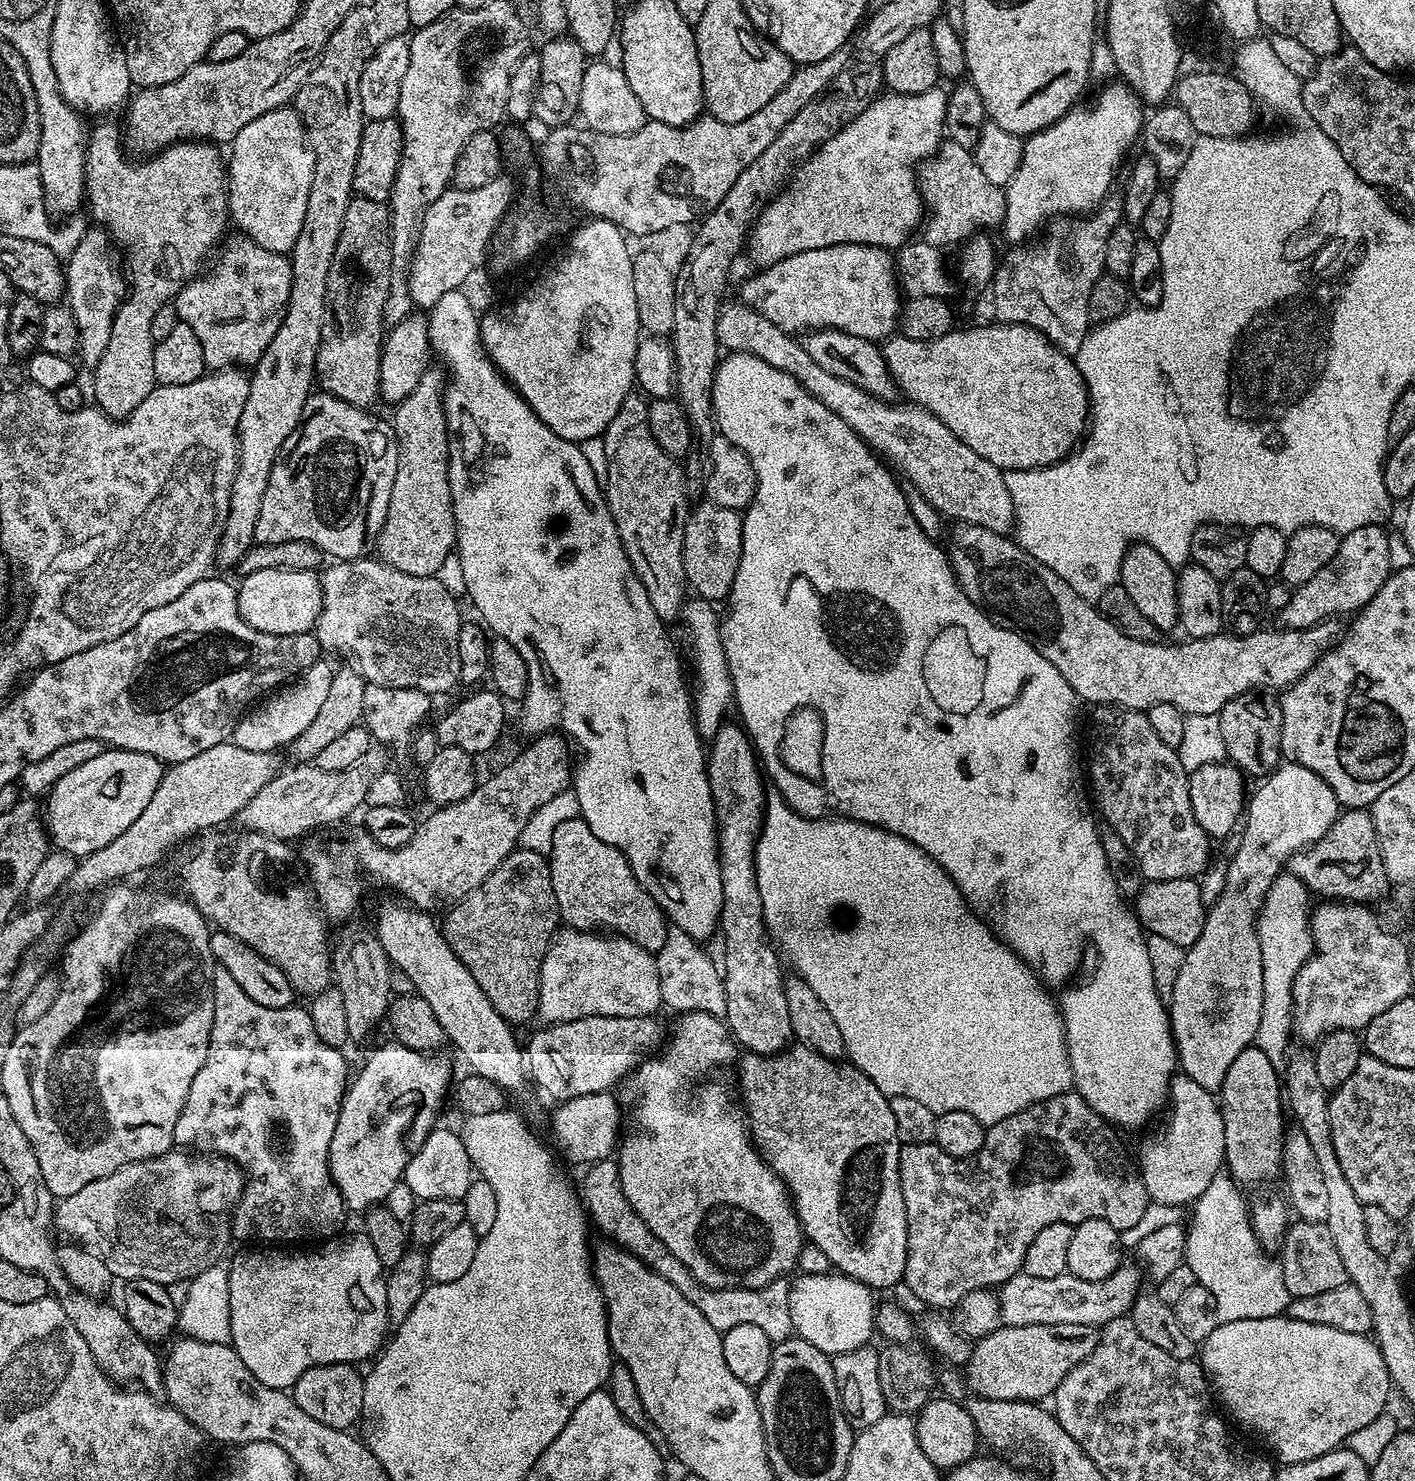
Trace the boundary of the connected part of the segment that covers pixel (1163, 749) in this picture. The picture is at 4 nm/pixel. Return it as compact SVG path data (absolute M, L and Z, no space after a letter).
M1100 706L1093 712L1096 713L1092 716L1092 757L1088 764L1086 760L1086 772L1092 775L1090 792L1102 820L1104 815L1103 823L1113 828L1118 838L1130 846L1130 854L1134 854L1140 875L1145 881L1199 877L1199 872L1208 864L1213 841L1194 818L1188 789L1190 773L1182 766L1179 751L1166 746L1166 742L1154 734L1144 712L1111 706Z

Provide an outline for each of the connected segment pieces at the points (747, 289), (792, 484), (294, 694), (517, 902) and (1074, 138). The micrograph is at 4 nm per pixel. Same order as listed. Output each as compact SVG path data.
M835 244L818 250L806 250L757 272L760 273L741 286L739 303L753 308L762 314L762 318L774 322L774 326L784 332L800 334L805 330L833 328L858 338L883 342L897 331L901 323L902 292L898 287L898 268L893 253L875 244Z
M734 352L725 355L716 366L716 373L713 378L712 410L714 413L714 424L718 429L719 435L725 436L734 446L740 447L752 459L758 480L756 494L743 513L744 541L742 542L742 558L738 562L738 574L734 578L732 593L728 595L726 601L728 613L723 613L720 621L720 637L722 638L722 646L724 647L726 662L728 663L728 676L730 677L730 687L734 697L734 708L736 704L737 710L740 711L741 718L739 717L739 719L742 721L742 727L752 738L752 746L756 749L757 757L762 761L763 771L770 778L770 775L772 775L777 786L775 789L800 816L808 816L811 820L819 820L835 814L840 818L858 820L862 824L875 824L876 827L898 834L902 838L914 842L914 846L926 850L926 854L930 854L930 858L934 858L934 862L938 862L938 866L942 866L942 870L946 870L946 874L950 874L950 878L956 883L961 894L964 895L964 900L968 903L969 908L976 913L977 917L987 925L991 932L1007 948L1011 948L1013 954L1023 964L1027 964L1044 981L1045 985L1060 984L1075 970L1076 963L1079 962L1080 955L1084 952L1084 943L1089 940L1096 947L1096 956L1100 959L1096 964L1096 973L1085 984L1076 984L1073 988L1066 989L1064 993L1059 993L1058 996L1060 1016L1064 1020L1064 1037L1068 1043L1068 1061L1072 1067L1074 1088L1075 1091L1080 1093L1080 1097L1103 1120L1107 1120L1109 1124L1113 1126L1121 1124L1124 1128L1142 1127L1160 1107L1160 1111L1165 1107L1166 1097L1170 1092L1170 1081L1178 1068L1177 1050L1172 1039L1172 1028L1169 1024L1169 1009L1166 1007L1165 1001L1161 1000L1158 990L1154 986L1154 974L1150 970L1150 954L1146 954L1146 946L1148 945L1146 933L1140 927L1135 911L1129 905L1128 908L1124 905L1127 903L1125 897L1120 895L1118 886L1114 886L1114 874L1110 874L1110 866L1106 866L1106 854L1102 854L1100 828L1098 827L1097 817L1094 815L1093 805L1090 803L1089 793L1085 789L1085 793L1080 789L1082 764L1081 761L1080 764L1076 761L1076 740L1072 737L1072 731L1076 728L1076 704L1078 705L1078 698L1070 690L1070 682L1066 682L1066 678L1062 678L1062 674L1058 674L1058 666L1046 662L1046 658L1042 658L1042 654L1038 654L1038 650L1034 650L1034 646L1030 646L1030 642L1026 642L1026 638L1022 638L1018 634L998 626L984 609L974 602L970 602L970 598L961 590L960 583L956 581L956 575L952 572L952 562L948 559L947 551L937 541L931 540L922 530L922 526L918 526L918 522L914 520L914 514L908 505L905 489L900 489L901 481L899 479L896 481L892 477L893 469L873 451L868 441L863 440L838 414L834 414L834 410L830 410L830 406L826 406L821 400L814 398L814 394L810 394L805 390L794 377L782 370L778 370L774 366L770 366L770 362L762 362L762 358L758 358L754 354Z
M316 660L314 666L249 708L236 723L230 737L231 743L242 746L242 750L259 752L276 752L283 744L284 747L291 745L292 740L298 738L298 734L302 734L302 730L306 730L314 718L318 718L318 710L322 710L322 701L326 698L326 690L330 690L334 671L333 665L328 665L326 660Z
M517 847L479 888L455 901L444 914L442 931L450 950L474 974L474 982L482 986L482 994L490 998L500 1017L513 1026L535 1017L540 967L560 920L545 853Z
M1108 82L1101 88L1104 89L1097 94L1092 108L1074 106L1061 120L1040 132L1033 132L1024 140L1020 169L1006 186L1007 205L1002 232L1009 240L1009 245L1020 246L1031 241L1041 231L1042 226L1053 218L1067 217L1071 209L1082 210L1084 212L1081 213L1084 214L1091 213L1113 191L1112 183L1116 180L1116 171L1119 170L1124 155L1131 150L1135 140L1137 143L1141 139L1146 108L1140 97L1123 82Z

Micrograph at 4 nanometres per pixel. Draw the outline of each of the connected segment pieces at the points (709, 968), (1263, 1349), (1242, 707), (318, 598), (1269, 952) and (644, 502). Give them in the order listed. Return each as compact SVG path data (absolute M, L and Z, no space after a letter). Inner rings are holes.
M678 925L669 927L666 942L656 954L661 1003L678 1014L709 1012L722 1018L727 1015L723 973L701 948L701 943L690 938Z
M1281 1314L1270 1318L1246 1318L1238 1322L1217 1323L1216 1329L1206 1338L1198 1352L1198 1363L1204 1370L1207 1383L1212 1383L1214 1391L1220 1395L1224 1403L1223 1411L1233 1416L1248 1432L1257 1432L1272 1447L1271 1455L1281 1465L1297 1464L1318 1458L1322 1454L1332 1452L1347 1441L1354 1430L1362 1430L1362 1426L1370 1426L1374 1418L1385 1415L1388 1395L1393 1395L1394 1385L1386 1370L1386 1362L1382 1358L1375 1339L1368 1334L1346 1334L1346 1330L1334 1330L1334 1326L1314 1326L1314 1322L1298 1322L1292 1316Z
M1249 694L1239 696L1219 712L1222 726L1222 742L1227 759L1249 777L1264 778L1274 772L1282 763L1280 743L1282 742L1282 710L1280 701L1272 694Z
M258 570L239 581L236 597L244 621L266 634L312 632L322 610L322 586L316 572Z
M1292 880L1290 886L1292 886L1292 892L1278 892L1278 890L1270 891L1264 900L1264 904L1260 908L1259 916L1256 920L1258 942L1261 943L1262 952L1263 990L1261 1021L1258 1024L1254 1046L1258 1050L1262 1050L1262 1054L1266 1054L1266 1058L1270 1058L1270 1066L1274 1066L1274 1070L1278 1073L1283 1073L1285 1071L1286 1065L1290 1060L1288 1032L1290 1036L1290 1033L1293 1031L1292 987L1294 986L1294 978L1298 974L1298 970L1302 970L1302 966L1314 952L1312 926L1310 923L1310 903L1308 904L1310 891L1307 885L1303 884L1300 880Z
M630 394L604 431L602 439L606 450L608 481L602 487L604 496L608 499L610 514L614 518L614 526L618 526L622 546L630 558L632 571L638 574L642 586L646 586L646 594L650 594L650 602L658 618L672 622L675 616L677 619L681 615L688 588L684 569L684 524L690 511L688 484L684 481L683 470L680 469L681 461L666 454L666 450L662 450L658 442L654 442L654 434L650 434L648 406L649 401L643 395Z

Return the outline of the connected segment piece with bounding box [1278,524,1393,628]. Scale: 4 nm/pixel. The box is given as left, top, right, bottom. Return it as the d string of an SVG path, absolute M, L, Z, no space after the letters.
M1378 524L1362 526L1353 532L1343 533L1338 554L1310 578L1310 582L1299 585L1293 591L1290 602L1278 614L1278 620L1284 628L1313 628L1316 624L1331 621L1332 616L1355 614L1365 608L1382 590L1382 586L1392 575L1393 568L1390 564L1389 533Z

